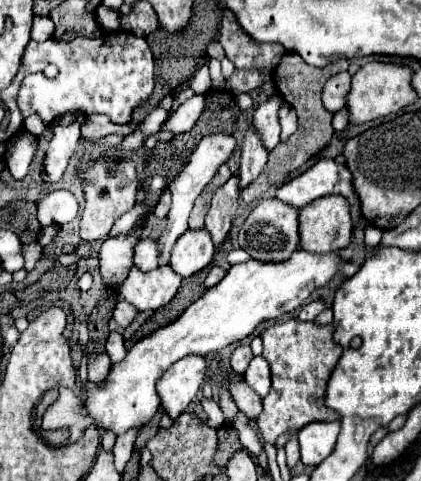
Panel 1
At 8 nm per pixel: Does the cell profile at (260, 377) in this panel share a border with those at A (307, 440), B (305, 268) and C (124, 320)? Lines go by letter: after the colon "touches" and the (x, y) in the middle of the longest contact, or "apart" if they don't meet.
A: apart
B: apart
C: apart

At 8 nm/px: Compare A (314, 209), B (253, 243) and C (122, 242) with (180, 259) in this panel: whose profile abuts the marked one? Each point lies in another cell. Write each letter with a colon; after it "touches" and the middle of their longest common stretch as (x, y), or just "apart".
A: apart
B: apart
C: apart

